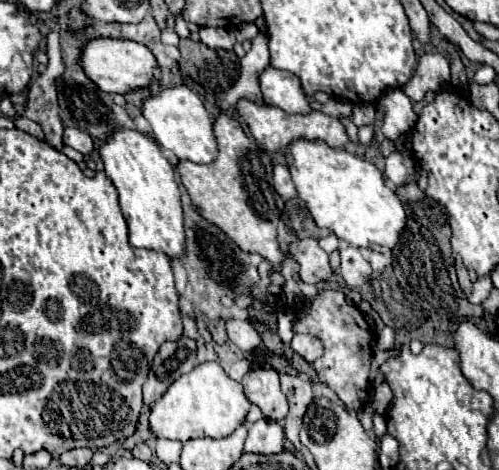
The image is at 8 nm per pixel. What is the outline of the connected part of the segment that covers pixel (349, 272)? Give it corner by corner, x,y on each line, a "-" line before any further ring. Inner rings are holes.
341,247
341,275
343,275
345,283
347,283
347,287
353,289
353,287
365,285
371,279
373,269
363,259
359,249
355,249
355,247

